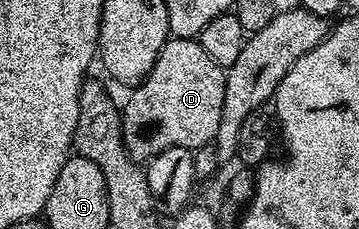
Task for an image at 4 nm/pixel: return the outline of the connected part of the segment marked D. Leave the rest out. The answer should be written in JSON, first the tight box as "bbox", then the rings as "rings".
{"bbox":[121,39,226,162],"rings":[[[200,39],[166,40],[163,50],[159,50],[159,58],[155,58],[155,66],[151,66],[145,79],[130,91],[133,93],[130,94],[129,101],[121,108],[123,142],[131,159],[147,162],[155,158],[155,154],[163,154],[163,150],[172,148],[196,150],[205,144],[214,143],[219,130],[219,118],[223,118],[225,73],[226,69],[219,67],[207,55],[207,50],[203,50]]]}

